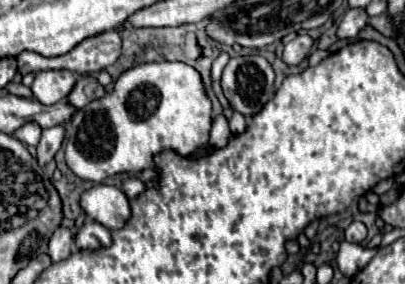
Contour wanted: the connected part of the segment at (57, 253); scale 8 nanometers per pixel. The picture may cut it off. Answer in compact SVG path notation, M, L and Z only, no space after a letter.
M59 227L55 231L55 235L49 241L49 255L53 261L63 261L65 257L69 257L73 253L73 237L75 237L75 233L71 229Z

